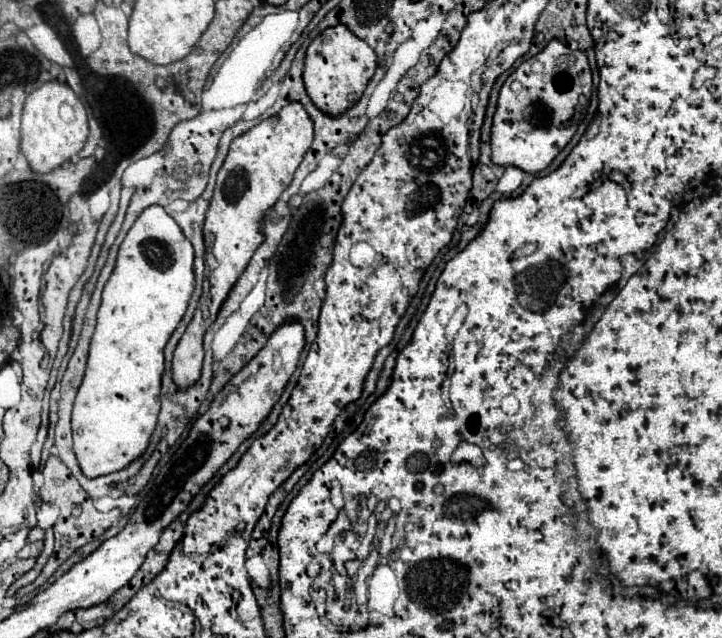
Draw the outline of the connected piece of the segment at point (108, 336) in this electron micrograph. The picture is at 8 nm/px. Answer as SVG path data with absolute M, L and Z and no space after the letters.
M145 208L127 232L119 248L113 274L103 288L103 300L97 312L97 328L91 338L85 378L77 390L73 406L73 452L87 478L97 478L127 468L149 446L161 406L159 390L163 374L163 348L187 310L193 286L195 276L191 242L183 236L179 224L165 212L165 208Z

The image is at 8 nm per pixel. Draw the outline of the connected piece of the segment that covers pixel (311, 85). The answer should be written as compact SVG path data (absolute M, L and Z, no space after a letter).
M345 24L325 28L307 48L303 80L311 100L323 112L337 116L355 104L377 68L377 56L367 42L357 38Z

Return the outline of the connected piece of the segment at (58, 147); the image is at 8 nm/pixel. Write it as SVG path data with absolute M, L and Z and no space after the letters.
M57 80L45 82L25 98L21 120L21 150L31 170L45 174L79 154L89 136L87 112L75 92Z

